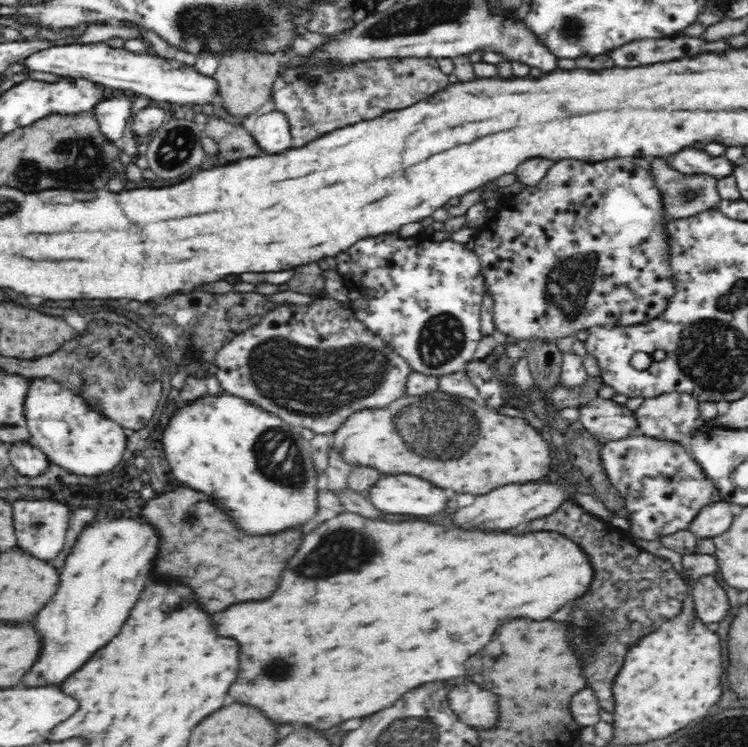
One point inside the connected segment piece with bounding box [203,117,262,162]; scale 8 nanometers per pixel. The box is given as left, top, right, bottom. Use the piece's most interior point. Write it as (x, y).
(235, 142)

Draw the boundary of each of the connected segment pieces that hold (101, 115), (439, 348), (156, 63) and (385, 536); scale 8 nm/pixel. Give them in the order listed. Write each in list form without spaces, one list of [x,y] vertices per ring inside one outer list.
[[[120,96],[113,99],[104,98],[92,108],[102,135],[119,149],[121,149],[126,124],[131,117],[132,105],[131,99]]]
[[[394,232],[394,234],[384,234],[384,236],[378,236],[378,238],[366,238],[362,242],[356,242],[350,250],[346,250],[344,254],[338,254],[336,261],[336,270],[340,274],[344,286],[351,291],[349,299],[351,302],[350,309],[353,311],[355,317],[360,322],[363,322],[374,334],[380,335],[385,339],[385,342],[396,353],[409,362],[414,371],[441,377],[442,375],[465,370],[468,362],[472,361],[478,342],[480,344],[483,337],[480,332],[480,306],[482,306],[482,297],[484,296],[484,292],[486,292],[486,287],[485,278],[481,270],[481,262],[474,251],[469,250],[460,242],[446,240],[440,236],[436,239],[422,241],[416,239],[416,236],[400,238]]]
[[[103,42],[93,44],[52,45],[32,53],[22,63],[30,71],[51,72],[62,77],[85,78],[108,89],[132,90],[147,97],[156,105],[209,105],[217,99],[213,77],[200,74],[193,66],[158,55],[136,54],[124,48],[112,48]]]
[[[353,511],[336,514],[326,520],[322,526],[304,536],[296,554],[286,562],[286,570],[280,576],[280,584],[276,592],[262,602],[242,602],[234,604],[228,610],[220,612],[216,620],[216,632],[220,636],[234,638],[240,644],[240,670],[236,682],[230,686],[228,696],[242,704],[250,704],[262,708],[276,724],[286,722],[304,722],[310,728],[326,730],[350,718],[362,718],[366,714],[374,714],[374,710],[384,710],[392,706],[404,692],[418,688],[422,682],[434,680],[450,680],[464,674],[464,662],[490,642],[494,628],[514,618],[530,618],[544,620],[558,608],[562,608],[570,598],[578,598],[578,594],[586,592],[590,586],[590,564],[586,562],[586,554],[574,546],[568,538],[556,532],[534,532],[534,534],[502,534],[502,532],[486,532],[486,534],[470,534],[462,530],[454,530],[454,526],[432,526],[426,522],[406,522],[406,524],[390,524],[380,520],[368,520]]]

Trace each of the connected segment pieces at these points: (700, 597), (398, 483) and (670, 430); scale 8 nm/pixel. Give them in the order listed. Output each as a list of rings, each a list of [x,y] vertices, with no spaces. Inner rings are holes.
[[[714,575],[701,576],[693,584],[690,595],[694,603],[694,616],[704,624],[720,622],[728,612],[728,598]]]
[[[402,474],[380,480],[369,499],[382,512],[432,516],[446,508],[448,492],[422,478]]]
[[[662,392],[658,396],[645,398],[634,410],[637,434],[646,435],[658,440],[685,443],[690,434],[702,426],[702,416],[698,410],[699,400],[687,392]]]

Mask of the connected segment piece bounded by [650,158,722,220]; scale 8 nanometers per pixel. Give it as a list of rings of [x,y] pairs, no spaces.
[[[654,158],[650,168],[652,178],[664,194],[666,218],[686,218],[708,209],[716,209],[721,201],[718,178],[711,174],[687,175]]]

